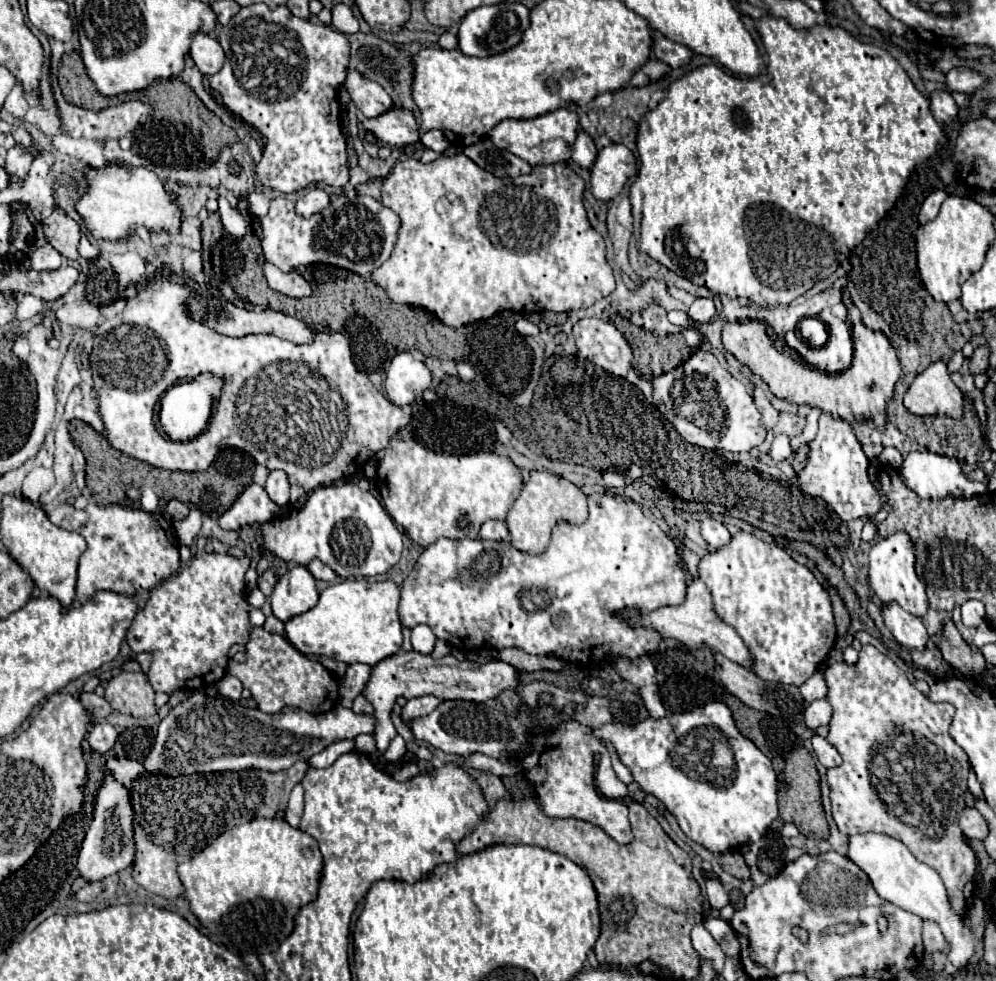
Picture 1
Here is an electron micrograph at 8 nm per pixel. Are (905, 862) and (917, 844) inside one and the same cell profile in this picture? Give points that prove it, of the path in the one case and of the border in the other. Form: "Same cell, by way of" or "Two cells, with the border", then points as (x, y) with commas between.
Two cells, with the border (849, 837), (856, 834), (875, 832), (900, 840), (919, 861), (929, 864), (940, 874), (954, 910), (958, 914), (966, 914)

